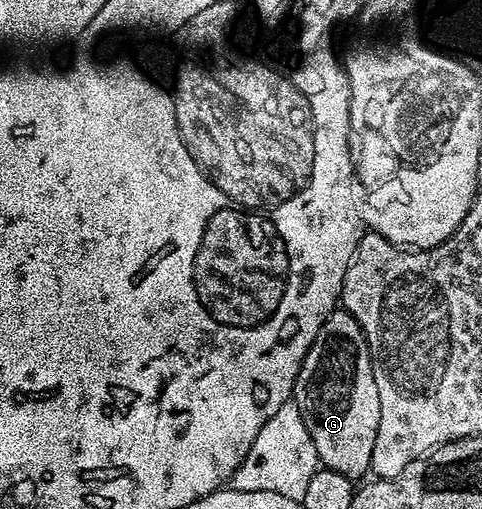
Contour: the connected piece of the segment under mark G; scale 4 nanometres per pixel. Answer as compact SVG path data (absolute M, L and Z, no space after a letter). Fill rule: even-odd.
M345 309L333 310L327 320L323 320L299 368L299 376L293 385L293 398L307 424L307 432L311 432L318 463L324 469L334 470L348 478L364 479L364 474L368 475L371 470L371 452L375 448L375 432L379 428L379 388L375 388L369 345L359 328L359 320Z

